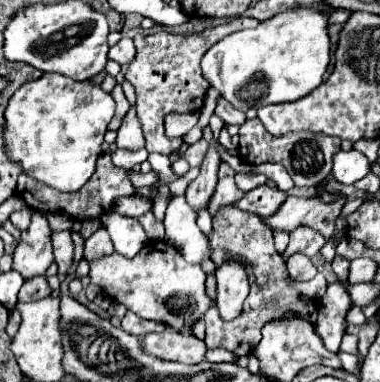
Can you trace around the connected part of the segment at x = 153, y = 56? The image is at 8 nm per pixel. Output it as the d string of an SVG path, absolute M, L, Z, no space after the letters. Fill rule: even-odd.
M233 17L227 19L219 25L213 25L205 31L191 33L191 35L171 35L165 31L153 33L153 35L135 35L135 47L137 55L135 61L129 65L127 71L127 81L135 87L137 93L137 117L141 119L143 125L143 135L145 135L145 149L169 155L177 151L183 145L183 139L169 139L165 137L163 129L163 119L169 113L193 113L203 107L203 95L209 89L209 83L201 75L199 61L203 53L217 41L221 41L225 35L247 29L247 27L257 27L259 21L251 17Z

